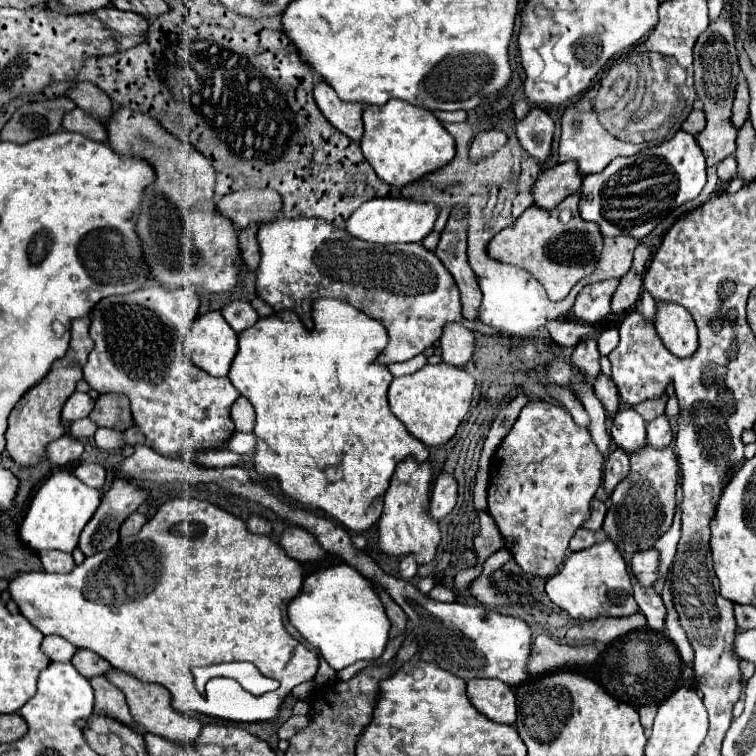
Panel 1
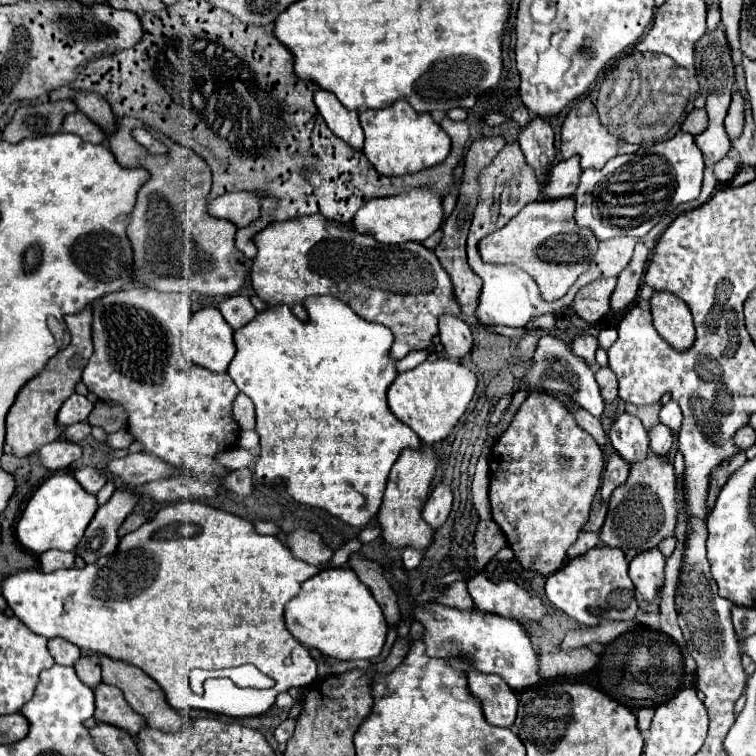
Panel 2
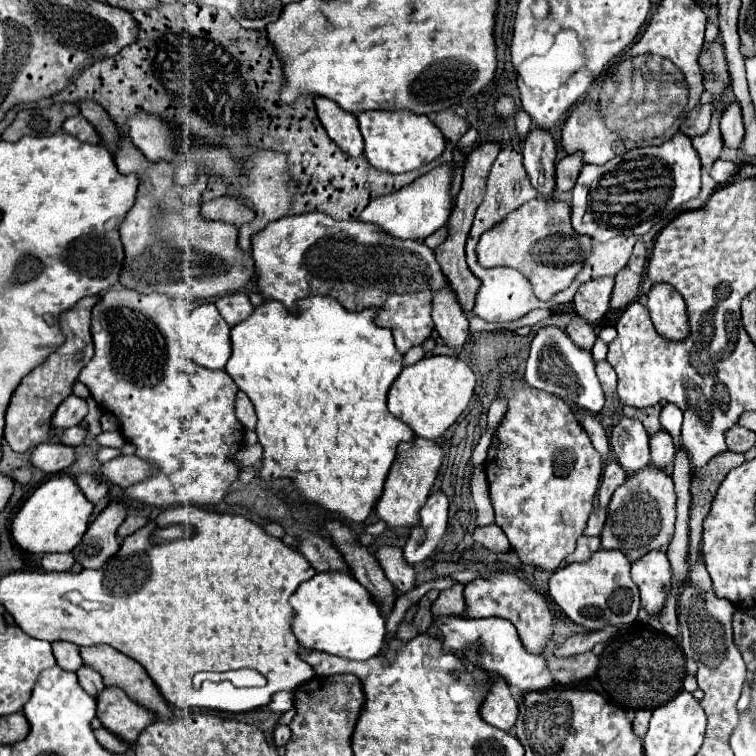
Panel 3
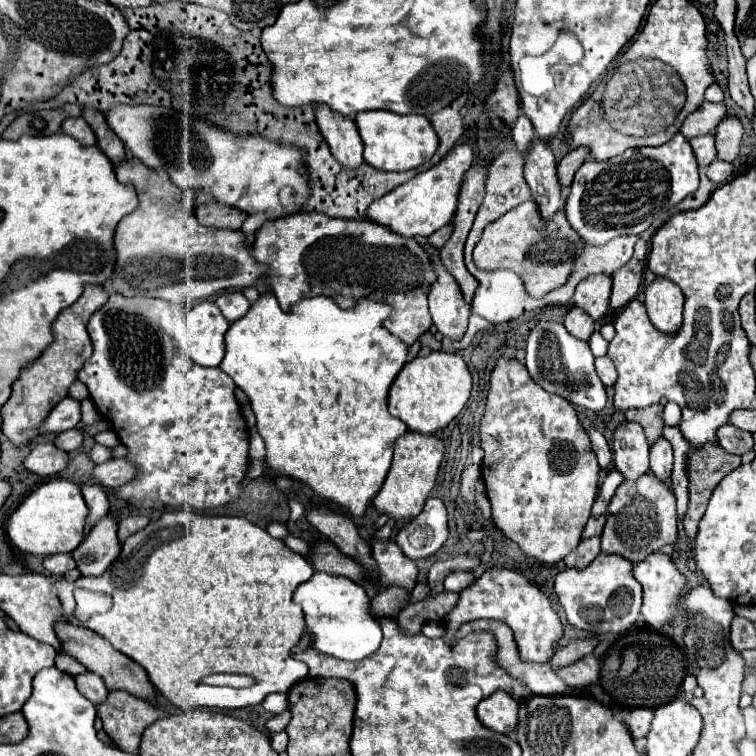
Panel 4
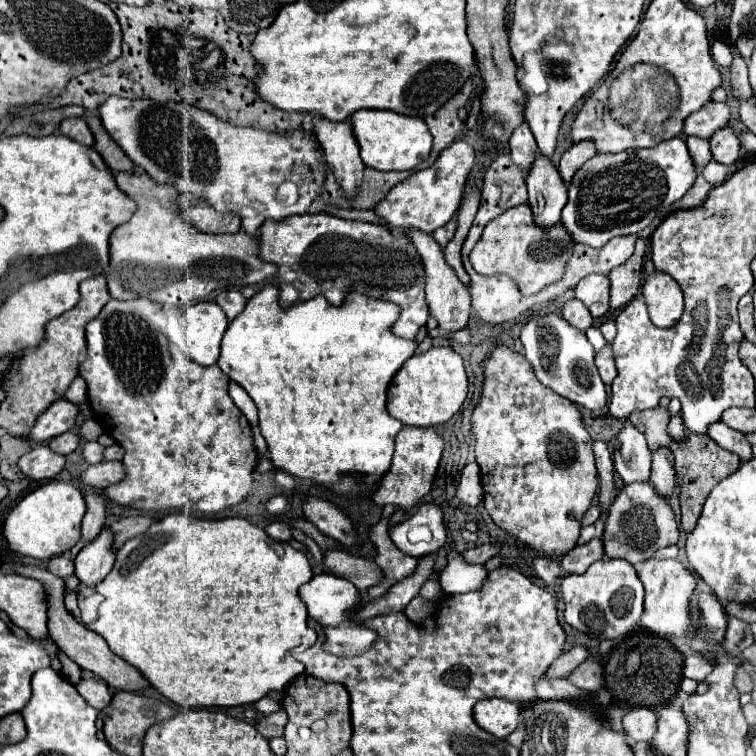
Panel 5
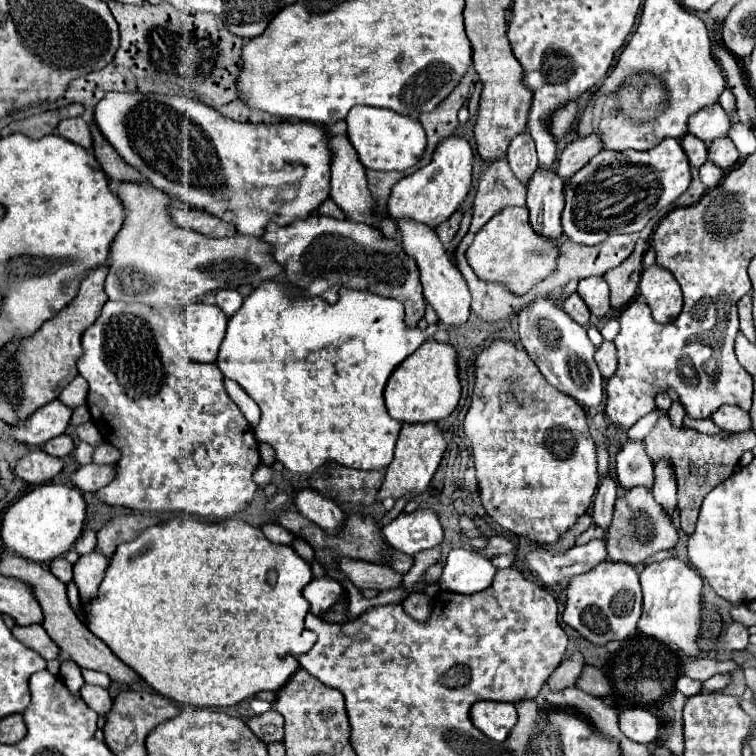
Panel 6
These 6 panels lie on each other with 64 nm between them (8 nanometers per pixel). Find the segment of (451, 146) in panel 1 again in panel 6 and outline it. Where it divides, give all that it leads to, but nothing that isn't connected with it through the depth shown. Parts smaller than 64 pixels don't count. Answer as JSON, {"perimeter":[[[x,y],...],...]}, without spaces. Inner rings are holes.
{"perimeter":[[[356,106],[356,108],[352,108],[352,112],[348,112],[346,124],[348,124],[348,138],[350,138],[352,146],[356,148],[360,162],[370,170],[408,170],[420,162],[420,158],[426,150],[426,132],[424,132],[422,124],[410,116],[400,116],[398,112],[392,112],[392,110]]]}

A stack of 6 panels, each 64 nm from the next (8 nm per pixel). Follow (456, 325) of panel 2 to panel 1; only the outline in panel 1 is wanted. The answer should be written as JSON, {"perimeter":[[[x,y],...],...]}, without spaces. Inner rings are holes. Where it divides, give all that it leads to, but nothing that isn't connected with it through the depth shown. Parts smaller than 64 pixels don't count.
{"perimeter":[[[450,322],[444,328],[440,338],[442,348],[442,362],[452,364],[456,368],[464,368],[474,354],[474,334],[466,330],[458,322]]]}

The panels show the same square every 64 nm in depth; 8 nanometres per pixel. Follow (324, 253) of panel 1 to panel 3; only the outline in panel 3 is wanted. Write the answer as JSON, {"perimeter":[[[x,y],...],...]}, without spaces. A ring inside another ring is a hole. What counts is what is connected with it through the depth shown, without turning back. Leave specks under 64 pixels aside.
{"perimeter":[[[322,212],[287,216],[270,222],[252,238],[252,256],[258,276],[256,284],[266,300],[278,300],[288,308],[294,308],[294,304],[306,296],[324,294],[342,304],[360,302],[356,306],[346,306],[354,312],[374,306],[378,308],[376,324],[392,330],[400,354],[406,354],[412,346],[422,346],[430,338],[434,330],[432,298],[448,284],[434,252],[424,242],[396,240],[386,236],[374,224],[358,220],[338,222]],[[350,266],[356,270],[356,280],[352,280],[356,284],[354,292],[344,288],[344,272]]]}

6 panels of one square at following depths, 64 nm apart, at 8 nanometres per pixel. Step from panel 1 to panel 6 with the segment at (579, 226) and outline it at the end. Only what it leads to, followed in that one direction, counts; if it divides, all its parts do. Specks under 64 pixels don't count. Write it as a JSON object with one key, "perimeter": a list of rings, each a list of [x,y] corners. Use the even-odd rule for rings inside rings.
{"perimeter":[[[526,206],[504,208],[476,234],[466,258],[480,280],[504,282],[516,296],[524,296],[556,270],[560,244],[562,240],[544,240],[544,236],[532,232]]]}

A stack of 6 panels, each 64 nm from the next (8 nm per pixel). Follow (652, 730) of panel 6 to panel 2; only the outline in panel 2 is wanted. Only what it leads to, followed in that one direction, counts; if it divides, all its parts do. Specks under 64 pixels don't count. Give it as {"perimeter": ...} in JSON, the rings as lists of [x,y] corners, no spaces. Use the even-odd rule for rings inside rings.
{"perimeter":[[[640,708],[640,710],[638,710],[638,728],[640,728],[642,732],[646,732],[646,730],[650,728],[652,716],[654,716],[654,708]]]}

